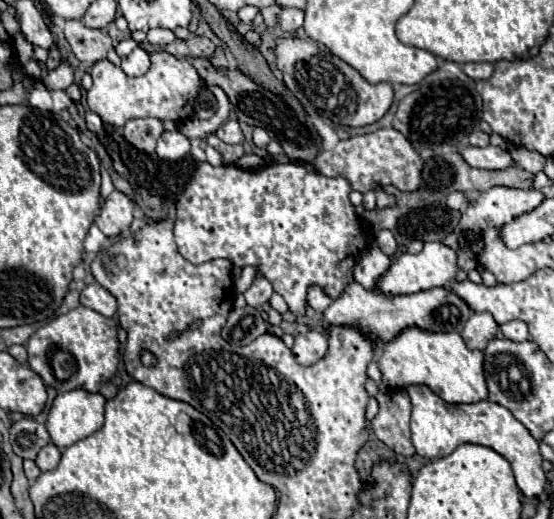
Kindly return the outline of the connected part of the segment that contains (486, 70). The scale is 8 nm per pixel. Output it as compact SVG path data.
M483 62L483 64L463 64L463 72L473 78L473 80L487 80L493 74L493 64Z

